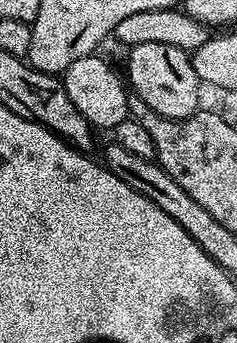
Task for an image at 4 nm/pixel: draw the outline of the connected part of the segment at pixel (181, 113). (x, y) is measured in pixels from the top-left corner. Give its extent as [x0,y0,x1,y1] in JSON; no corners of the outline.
[126,43,200,119]

